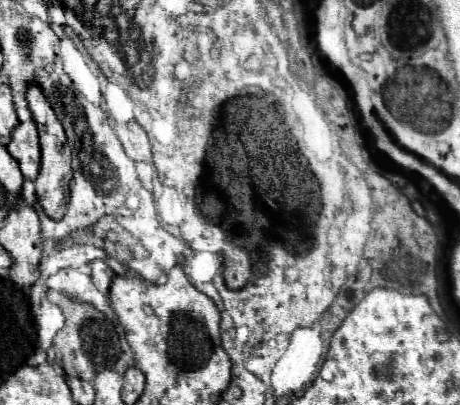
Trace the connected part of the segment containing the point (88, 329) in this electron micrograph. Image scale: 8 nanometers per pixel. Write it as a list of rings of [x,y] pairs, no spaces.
[[[48,291],[48,299],[60,305],[66,317],[64,329],[58,331],[54,337],[54,349],[60,357],[60,365],[66,371],[66,375],[80,377],[80,379],[92,379],[102,369],[112,369],[118,357],[122,355],[114,323],[104,313],[94,309],[90,303],[70,301],[70,297],[66,297],[64,293]]]

